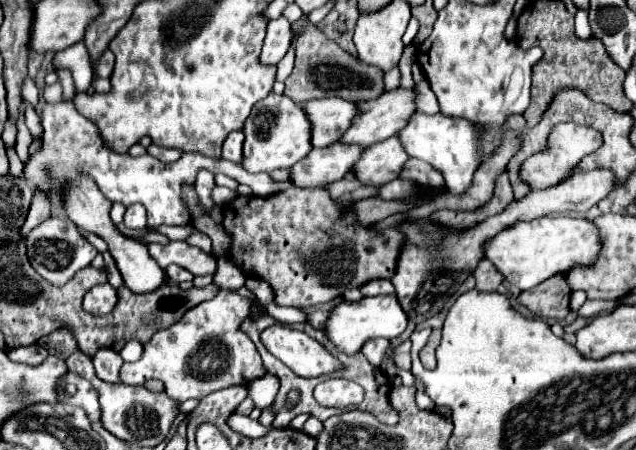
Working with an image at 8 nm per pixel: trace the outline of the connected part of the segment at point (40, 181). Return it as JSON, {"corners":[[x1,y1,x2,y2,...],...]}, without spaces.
{"corners":[[55,103,43,105,41,113,41,125,43,125,43,137,41,137,41,147,29,159,25,161,23,175,31,183,35,191,43,191,49,195,55,211,63,211,61,207,61,195,57,191,49,191,49,179,57,181,71,181,77,171,85,171,89,175,99,191,113,203,123,203,125,207,133,203,141,203,147,209,147,225,179,225,185,227,185,223,191,221,189,211,181,203,181,183,189,177,189,183,195,181,195,175,199,169,209,169,213,174,226,174,235,179,239,184,248,185,255,196,266,197,273,192,285,191,291,187,289,181,285,183,273,183,268,173,261,172,251,174,245,171,240,164,234,164,225,159,209,159,207,155,197,155,197,153,185,153,179,161,175,163,161,163,159,159,151,155,141,155,141,157,131,157,129,153,113,153,109,151,99,137,97,127,85,119,73,103]]}

